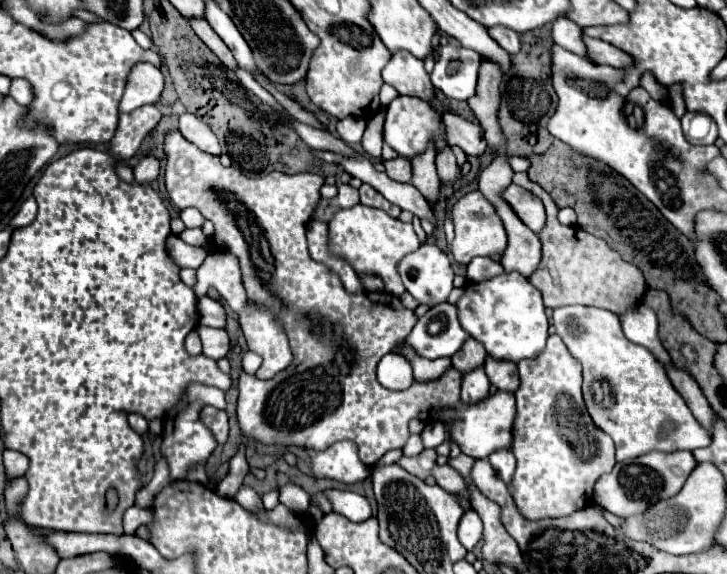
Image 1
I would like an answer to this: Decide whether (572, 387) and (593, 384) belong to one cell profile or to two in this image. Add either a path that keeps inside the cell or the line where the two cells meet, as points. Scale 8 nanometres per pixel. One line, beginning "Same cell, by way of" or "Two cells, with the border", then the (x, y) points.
Two cells, with the border (558, 335), (570, 351), (570, 354), (576, 360), (579, 360), (582, 365), (583, 399), (594, 424), (611, 436)

